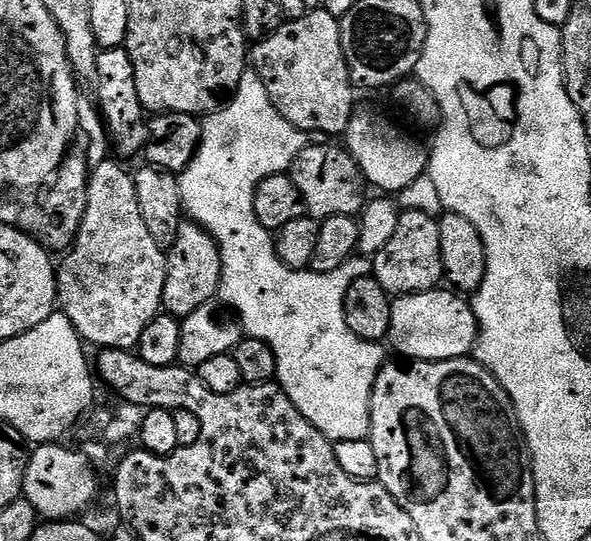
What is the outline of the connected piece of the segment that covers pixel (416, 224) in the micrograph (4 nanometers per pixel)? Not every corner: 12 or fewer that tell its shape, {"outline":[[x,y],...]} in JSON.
{"outline":[[402,211],[371,274],[396,298],[445,271],[437,216]]}

